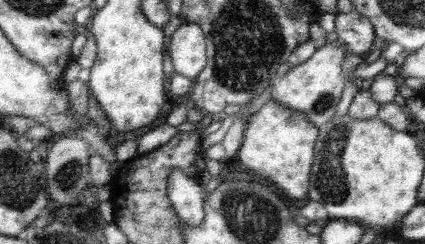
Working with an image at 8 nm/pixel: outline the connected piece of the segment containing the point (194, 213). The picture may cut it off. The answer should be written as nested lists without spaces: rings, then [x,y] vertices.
[[[173,170],[167,178],[166,197],[182,223],[201,226],[205,218],[204,190],[181,170]]]

